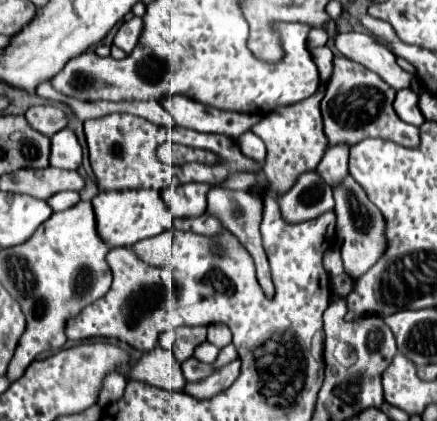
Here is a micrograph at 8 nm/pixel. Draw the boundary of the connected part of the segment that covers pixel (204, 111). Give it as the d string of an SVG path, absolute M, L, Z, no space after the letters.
M172 95L162 101L164 109L174 117L176 125L186 129L196 129L200 133L222 133L226 137L238 139L242 133L250 131L254 123L258 123L260 115L234 113L214 109L210 105L202 105L184 95Z

